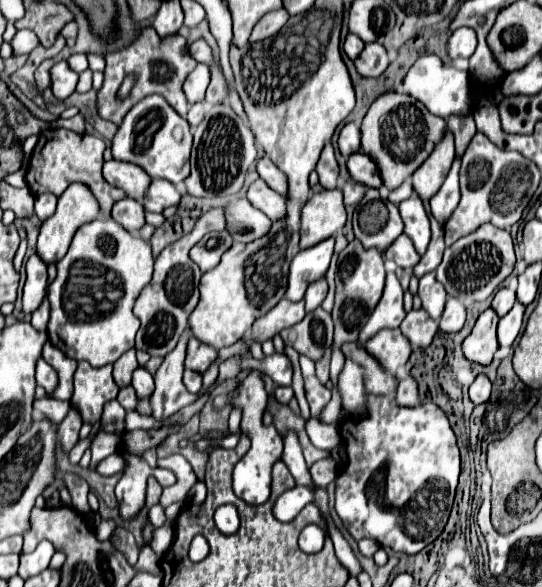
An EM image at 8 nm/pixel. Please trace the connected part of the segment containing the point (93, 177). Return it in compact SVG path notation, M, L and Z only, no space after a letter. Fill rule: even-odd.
M46 128L42 130L38 144L34 148L32 154L32 164L34 166L34 182L36 186L36 194L40 192L52 192L56 196L62 196L62 192L68 188L68 184L72 182L80 182L86 184L92 194L96 196L98 204L100 204L100 212L106 218L112 218L112 204L116 204L116 200L126 198L124 192L120 192L120 188L110 186L104 178L102 178L102 164L104 164L104 142L96 136L90 134L74 134L70 130L64 128Z

